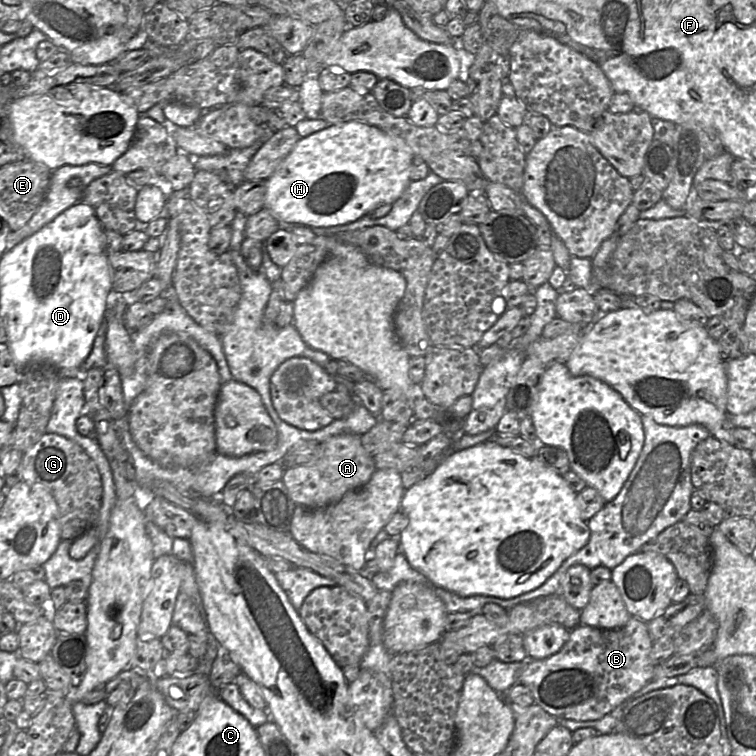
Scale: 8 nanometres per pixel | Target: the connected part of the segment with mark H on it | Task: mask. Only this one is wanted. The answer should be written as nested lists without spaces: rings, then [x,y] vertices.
[[[358,121],[329,125],[320,131],[300,138],[290,153],[276,168],[274,173],[266,180],[264,208],[266,208],[279,223],[295,223],[295,225],[308,227],[332,227],[349,224],[382,205],[393,204],[398,200],[411,182],[410,168],[414,161],[415,157],[411,148],[401,138],[390,135],[375,126]]]

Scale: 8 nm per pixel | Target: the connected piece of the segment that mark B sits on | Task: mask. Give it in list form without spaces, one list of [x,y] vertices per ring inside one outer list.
[[[631,617],[625,626],[613,630],[579,625],[570,630],[568,641],[555,655],[542,660],[527,659],[527,665],[520,674],[519,682],[533,692],[534,704],[541,706],[558,719],[599,720],[653,680],[655,666],[650,659],[653,644],[647,623],[636,617]]]

